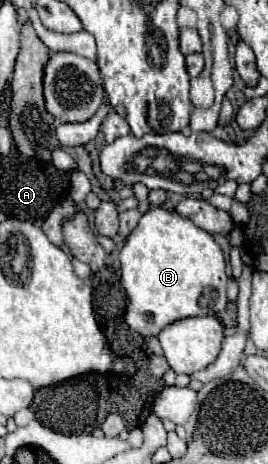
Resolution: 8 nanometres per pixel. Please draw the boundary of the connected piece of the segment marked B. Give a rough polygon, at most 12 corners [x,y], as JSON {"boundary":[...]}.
{"boundary":[[154,207],[120,251],[146,337],[226,309],[210,233]]}

